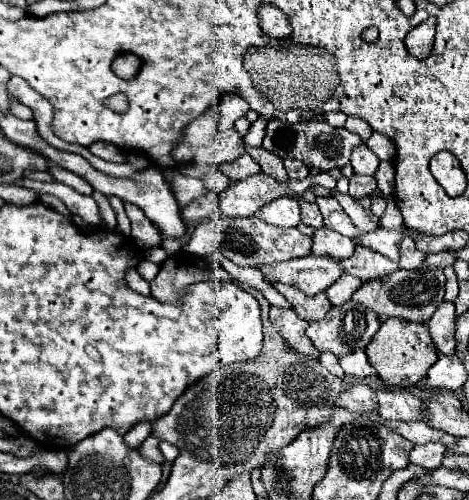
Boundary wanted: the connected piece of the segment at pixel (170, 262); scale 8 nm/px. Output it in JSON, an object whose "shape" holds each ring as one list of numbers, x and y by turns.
{"shape":[[179,252,169,256,155,280,151,282,151,294,155,300,163,304,179,304,179,298,185,290,203,280,233,280,221,266,215,262,205,262,187,252]]}

